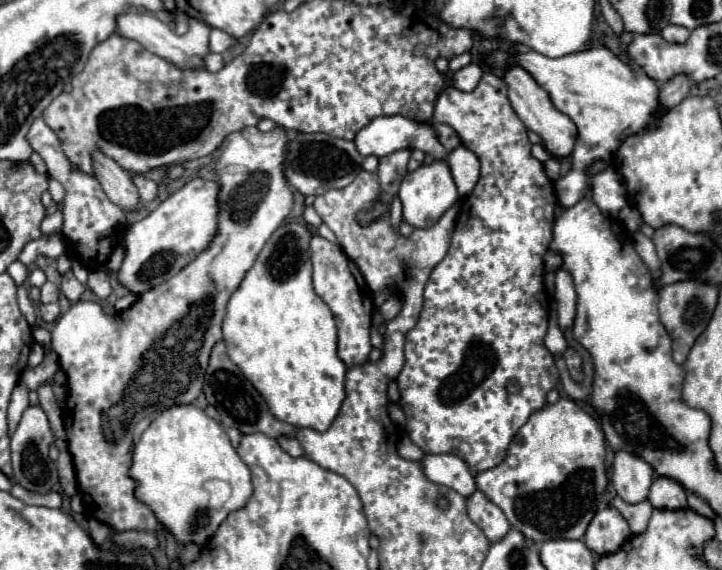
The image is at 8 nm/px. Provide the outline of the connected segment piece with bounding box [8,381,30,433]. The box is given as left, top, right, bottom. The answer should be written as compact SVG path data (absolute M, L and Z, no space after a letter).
M24 381L18 383L18 387L14 389L12 393L12 401L10 401L10 407L8 407L8 419L10 419L10 433L14 433L18 421L20 421L20 415L28 409L28 389L24 385Z

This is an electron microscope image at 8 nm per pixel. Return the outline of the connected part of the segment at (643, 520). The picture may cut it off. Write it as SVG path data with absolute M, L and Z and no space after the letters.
M616 497L612 501L612 505L624 515L624 519L628 521L632 533L646 531L646 525L648 525L650 513L652 513L652 505L648 501L642 501L638 505L630 505L630 503L624 503L620 497Z

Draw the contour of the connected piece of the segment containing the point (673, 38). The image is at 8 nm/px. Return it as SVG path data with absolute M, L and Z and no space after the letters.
M668 25L666 29L660 31L660 35L668 41L668 43L684 43L690 35L690 31L686 27L678 27L678 25Z

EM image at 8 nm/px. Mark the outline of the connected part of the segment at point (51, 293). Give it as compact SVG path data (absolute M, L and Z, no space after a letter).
M44 283L42 287L42 303L52 303L52 301L58 301L60 297L60 289L54 285L54 283Z

